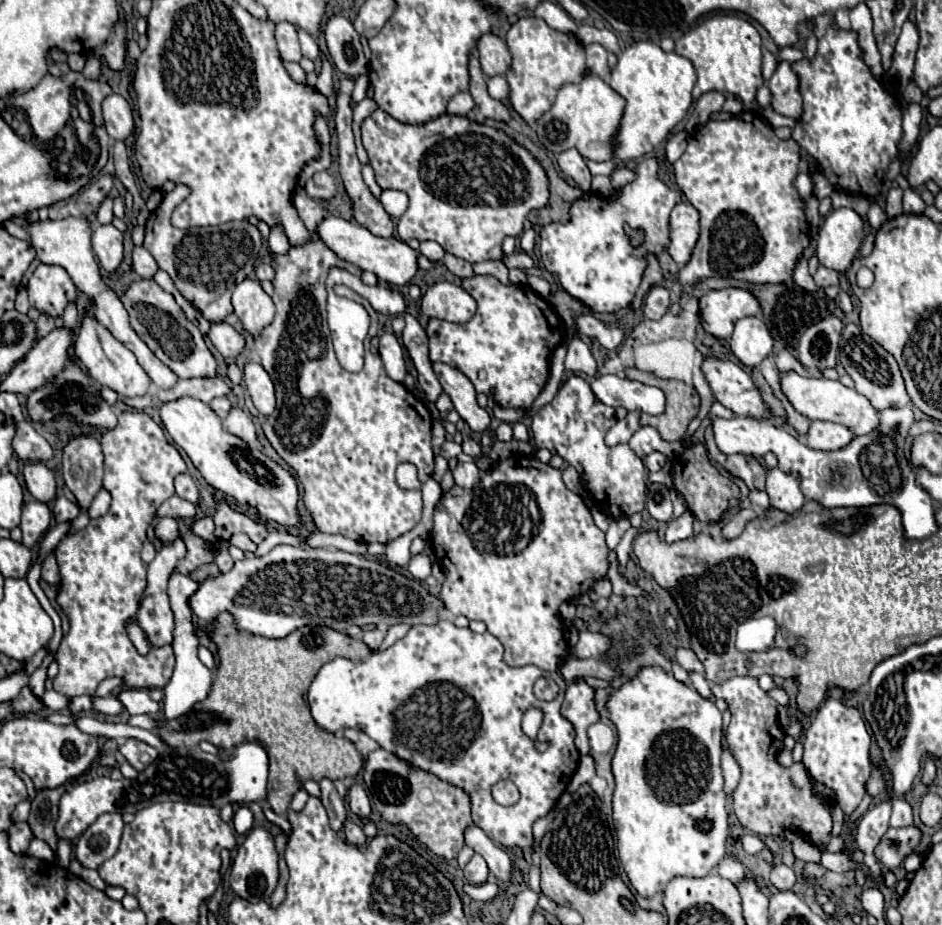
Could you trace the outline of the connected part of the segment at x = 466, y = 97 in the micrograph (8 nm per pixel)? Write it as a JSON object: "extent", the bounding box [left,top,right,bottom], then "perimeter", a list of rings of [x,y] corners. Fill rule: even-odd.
{"extent":[447,93,473,115],"perimeter":[[[457,93],[449,105],[447,105],[447,113],[453,113],[453,115],[467,115],[469,109],[473,109],[473,99],[469,93]]]}

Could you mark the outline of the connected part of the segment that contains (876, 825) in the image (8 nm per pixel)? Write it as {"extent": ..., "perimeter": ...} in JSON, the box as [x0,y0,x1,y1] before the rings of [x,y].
{"extent":[857,797,891,881],"perimeter":[[[891,797],[883,799],[879,805],[869,807],[869,811],[861,817],[861,821],[857,823],[857,847],[865,853],[863,863],[869,867],[869,877],[873,881],[879,881],[883,877],[881,873],[881,865],[877,863],[873,849],[875,843],[879,843],[879,839],[885,835],[887,827],[889,827],[889,815],[891,815]]]}

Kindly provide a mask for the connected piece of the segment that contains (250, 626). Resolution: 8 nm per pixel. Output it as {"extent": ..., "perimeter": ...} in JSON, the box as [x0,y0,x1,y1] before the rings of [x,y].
{"extent":[189,545,443,639],"perimeter":[[[277,545],[273,551],[261,557],[249,555],[241,561],[235,561],[231,571],[219,573],[217,577],[207,577],[189,597],[189,605],[203,623],[211,623],[211,619],[215,619],[223,611],[223,607],[229,607],[225,611],[233,615],[233,621],[239,629],[253,631],[253,635],[263,635],[271,639],[287,637],[291,631],[303,625],[325,625],[335,631],[345,631],[351,625],[363,627],[369,623],[429,625],[439,621],[439,611],[443,607],[443,603],[427,589],[423,589],[419,581],[407,579],[405,575],[373,559],[355,553],[345,553],[339,549],[301,549],[293,545]]]}

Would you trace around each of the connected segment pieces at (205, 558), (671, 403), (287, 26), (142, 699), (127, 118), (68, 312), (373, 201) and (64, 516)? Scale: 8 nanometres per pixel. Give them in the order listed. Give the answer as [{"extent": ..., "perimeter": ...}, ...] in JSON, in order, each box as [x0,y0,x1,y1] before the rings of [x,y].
[{"extent":[175,531,213,573],"perimeter":[[[191,531],[183,535],[183,541],[187,545],[187,555],[177,563],[175,571],[183,571],[183,573],[191,573],[193,569],[197,569],[203,563],[211,563],[213,561],[213,551],[211,545],[205,543],[201,537],[193,535]]]},{"extent":[625,367,699,441],"perimeter":[[[631,367],[625,373],[629,379],[655,385],[667,395],[667,411],[663,415],[641,415],[641,425],[655,427],[667,441],[683,439],[689,423],[699,413],[695,389],[685,385],[683,381],[661,379],[661,377],[655,377],[653,373],[639,371],[637,367]]]},{"extent":[275,21,301,61],"perimeter":[[[281,21],[275,27],[275,39],[279,45],[279,53],[283,57],[283,61],[301,61],[301,47],[299,47],[299,39],[297,39],[297,31],[291,23]]]},{"extent":[117,689,159,715],"perimeter":[[[121,689],[121,693],[117,695],[117,699],[121,701],[121,705],[131,715],[137,715],[137,713],[153,715],[153,713],[159,711],[159,703],[155,703],[145,689]]]},{"extent":[103,93,133,141],"perimeter":[[[117,93],[103,101],[105,129],[115,141],[125,141],[133,133],[133,111],[131,105]]]},{"extent":[63,301,81,329],"perimeter":[[[73,301],[73,303],[67,305],[67,309],[65,309],[65,313],[63,313],[63,323],[65,323],[65,327],[75,329],[79,321],[81,321],[81,315],[79,315],[79,311],[77,311],[77,303]]]},{"extent":[335,77,395,237],"perimeter":[[[349,77],[341,79],[339,93],[337,93],[337,113],[335,113],[337,137],[339,137],[339,173],[341,173],[341,179],[343,179],[343,187],[345,187],[347,195],[353,201],[353,217],[355,217],[355,221],[361,227],[365,227],[367,231],[371,231],[373,235],[377,235],[377,237],[391,237],[393,231],[395,231],[395,223],[387,215],[387,211],[383,209],[379,199],[369,191],[369,187],[365,185],[365,181],[361,177],[361,163],[359,163],[357,153],[355,153],[355,141],[353,141],[353,131],[351,131],[351,107],[349,107],[351,91],[353,91],[353,79],[349,79]]]},{"extent":[53,495,79,523],"perimeter":[[[59,495],[59,497],[55,499],[55,505],[53,505],[53,517],[55,517],[57,523],[73,521],[77,515],[79,515],[79,507],[73,505],[67,497]]]}]

